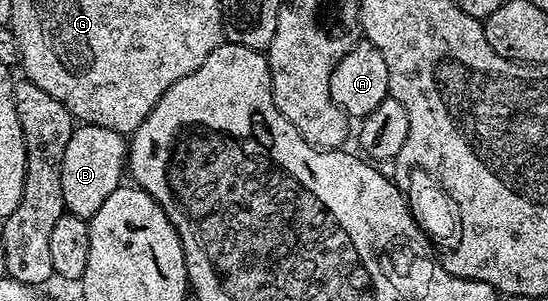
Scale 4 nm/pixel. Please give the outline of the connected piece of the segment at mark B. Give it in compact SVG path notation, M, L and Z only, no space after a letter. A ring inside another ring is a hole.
M81 124L74 127L71 142L67 142L67 146L63 150L63 202L65 203L65 211L86 218L95 215L99 206L103 206L103 202L107 202L107 198L111 198L114 190L122 187L121 175L124 177L126 172L127 140L122 133L107 130L103 126L95 126L94 124Z

